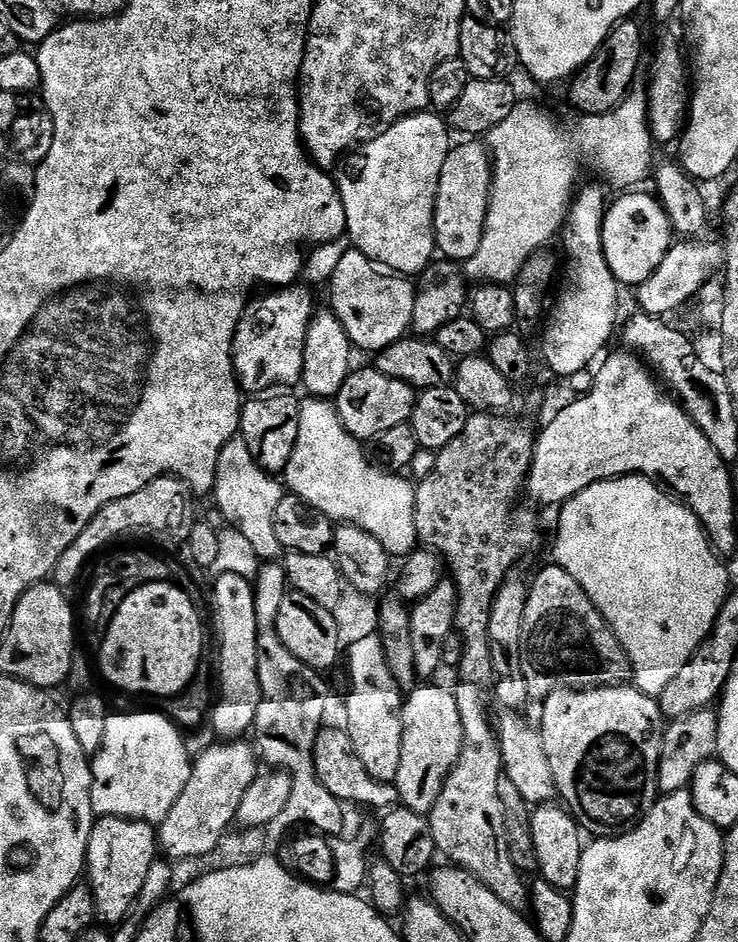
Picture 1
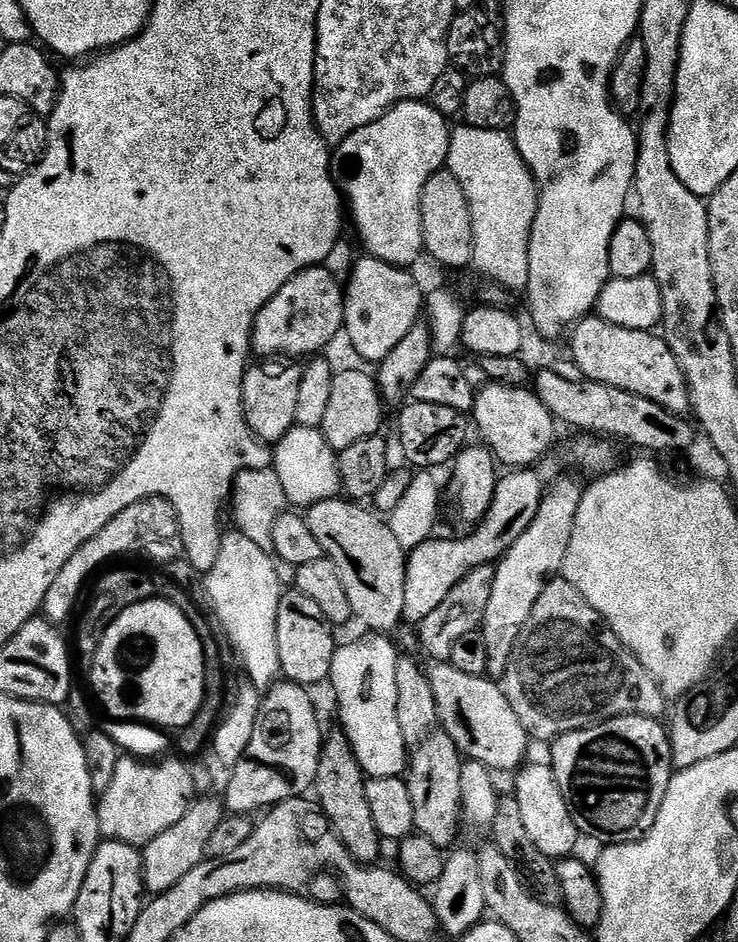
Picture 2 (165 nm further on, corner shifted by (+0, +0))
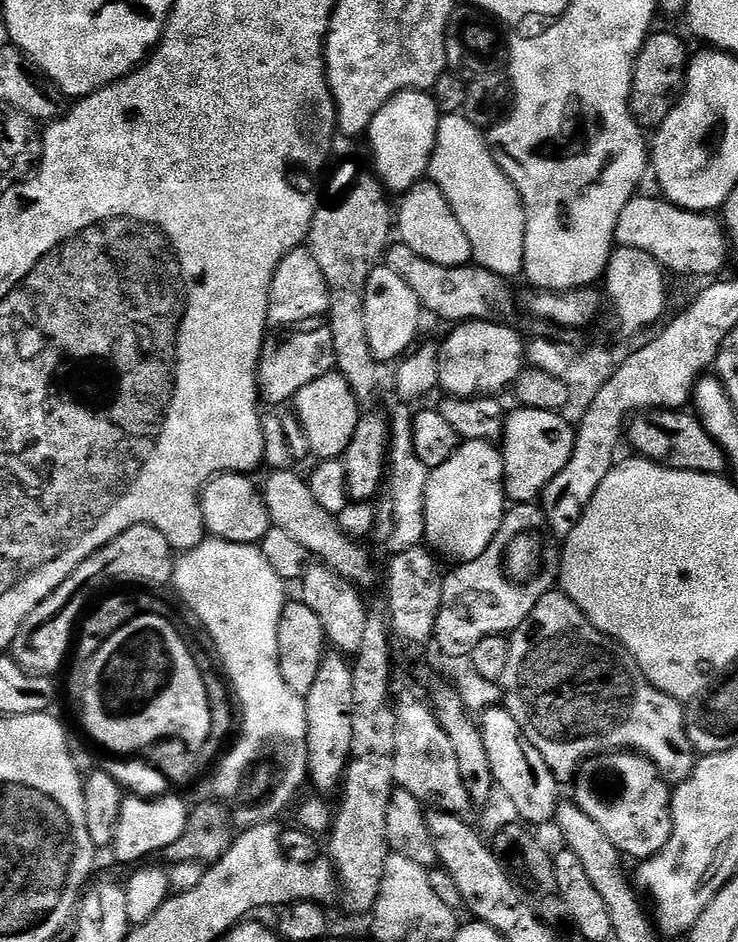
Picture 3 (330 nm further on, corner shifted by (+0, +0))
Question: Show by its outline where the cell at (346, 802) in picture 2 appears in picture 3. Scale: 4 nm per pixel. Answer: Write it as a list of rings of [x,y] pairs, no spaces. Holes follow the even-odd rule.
[[[330,652],[325,655],[313,689],[305,697],[308,730],[308,780],[317,788],[317,793],[328,794],[341,787],[344,774],[348,771],[348,761],[352,759],[354,742],[354,678],[351,663],[341,653]]]

